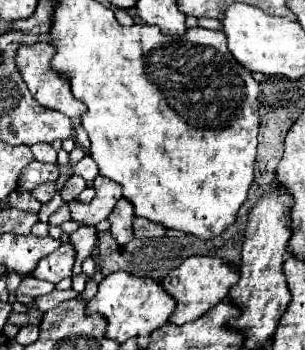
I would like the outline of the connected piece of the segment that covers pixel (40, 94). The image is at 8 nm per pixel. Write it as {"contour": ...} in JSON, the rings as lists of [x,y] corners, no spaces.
{"contour":[[[36,43],[36,45],[32,45],[32,47],[22,45],[22,47],[18,49],[18,53],[16,53],[18,69],[20,69],[20,73],[22,73],[22,77],[24,77],[26,85],[28,85],[28,89],[32,91],[32,97],[34,97],[44,109],[60,111],[60,113],[68,115],[70,119],[78,119],[78,117],[82,117],[82,113],[86,111],[86,107],[84,107],[82,101],[78,101],[78,99],[72,95],[68,79],[66,79],[62,73],[58,73],[58,71],[52,69],[50,61],[52,61],[54,53],[56,53],[56,49],[54,49],[50,43]]]}

